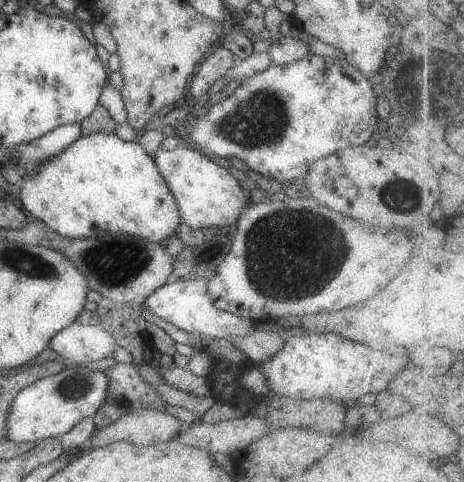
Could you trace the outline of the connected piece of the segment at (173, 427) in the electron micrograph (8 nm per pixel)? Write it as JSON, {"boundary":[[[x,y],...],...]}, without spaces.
{"boundary":[[[141,408],[121,416],[105,428],[95,429],[90,448],[121,440],[140,446],[157,445],[173,440],[182,428],[179,420],[166,412]]]}

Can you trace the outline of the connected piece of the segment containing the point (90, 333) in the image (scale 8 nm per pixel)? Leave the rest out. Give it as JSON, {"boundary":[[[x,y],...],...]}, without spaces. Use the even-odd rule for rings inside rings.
{"boundary":[[[74,321],[55,332],[47,348],[56,356],[65,358],[73,364],[81,364],[109,359],[116,345],[110,334],[107,334],[99,325],[83,326]]]}

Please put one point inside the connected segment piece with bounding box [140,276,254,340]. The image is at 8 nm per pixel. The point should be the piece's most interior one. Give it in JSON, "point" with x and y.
{"point":[185,304]}

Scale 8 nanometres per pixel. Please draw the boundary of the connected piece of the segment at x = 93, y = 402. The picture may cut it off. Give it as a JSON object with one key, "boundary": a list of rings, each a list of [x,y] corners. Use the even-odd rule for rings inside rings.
{"boundary":[[[76,366],[64,367],[55,375],[35,380],[10,397],[3,441],[26,443],[60,437],[83,418],[92,417],[97,408],[103,405],[105,392],[107,392],[107,376],[104,371],[93,372]]]}

